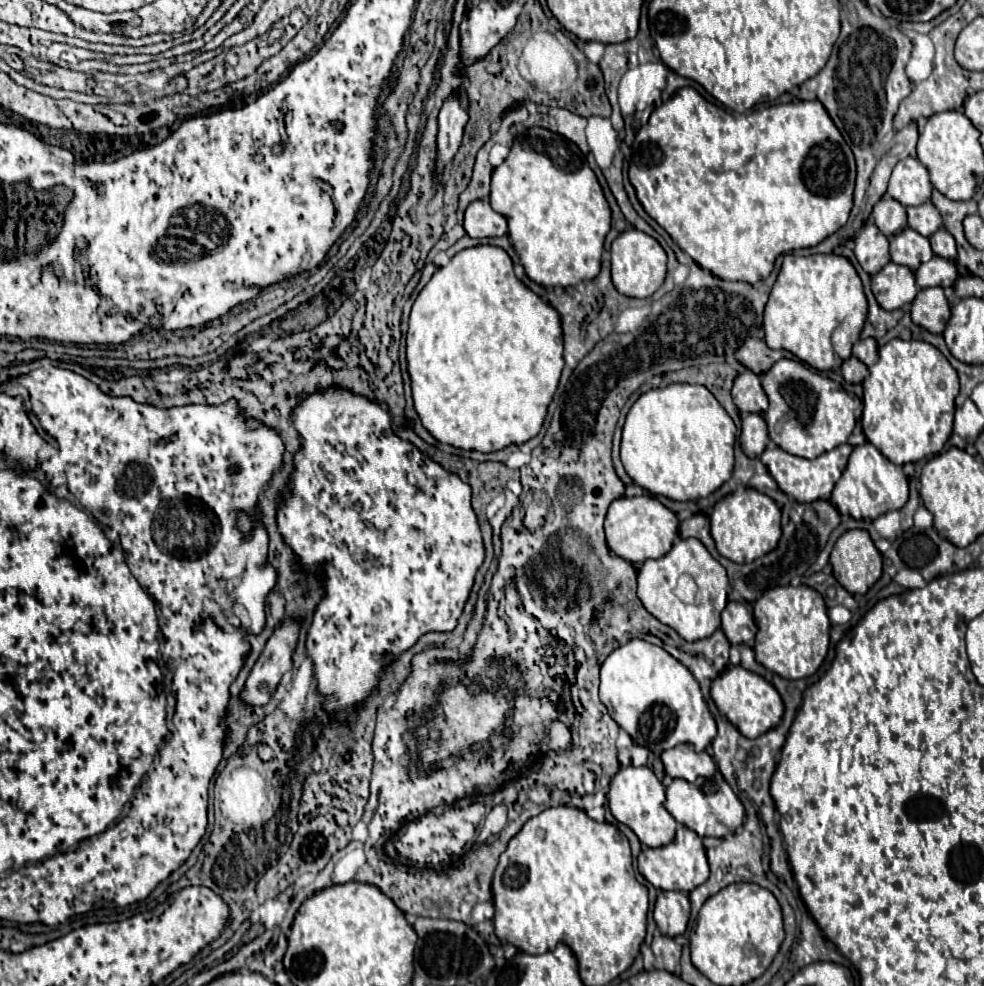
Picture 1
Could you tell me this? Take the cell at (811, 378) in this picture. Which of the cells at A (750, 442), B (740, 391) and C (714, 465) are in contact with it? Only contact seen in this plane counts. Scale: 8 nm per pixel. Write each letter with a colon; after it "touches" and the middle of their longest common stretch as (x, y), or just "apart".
A: touches (767, 428)
B: touches (765, 394)
C: apart

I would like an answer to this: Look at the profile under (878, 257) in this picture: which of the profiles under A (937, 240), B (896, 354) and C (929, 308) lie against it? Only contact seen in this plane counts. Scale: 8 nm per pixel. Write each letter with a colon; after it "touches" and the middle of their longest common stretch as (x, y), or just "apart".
A: apart
B: apart
C: apart

